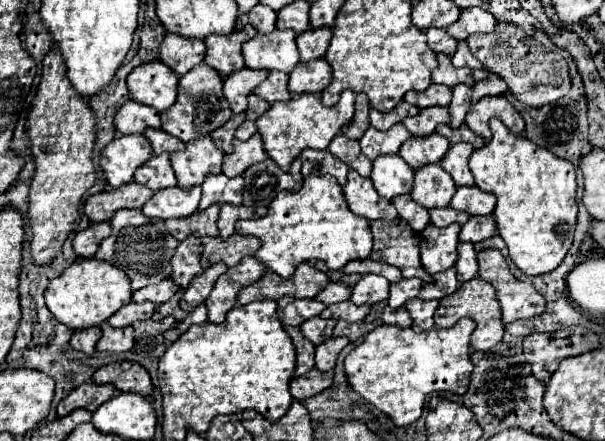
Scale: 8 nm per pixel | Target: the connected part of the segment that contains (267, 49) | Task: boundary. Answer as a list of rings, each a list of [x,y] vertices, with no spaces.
[[[274,29],[270,35],[256,35],[242,45],[246,67],[250,69],[278,69],[290,73],[300,61],[296,47],[296,33]]]

